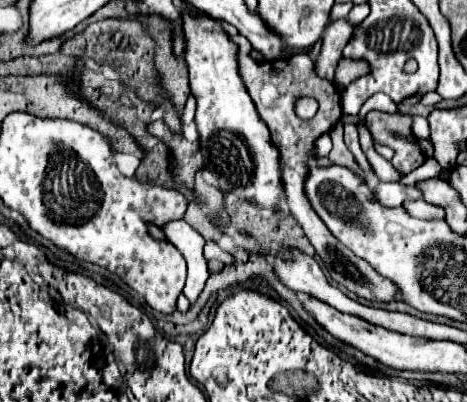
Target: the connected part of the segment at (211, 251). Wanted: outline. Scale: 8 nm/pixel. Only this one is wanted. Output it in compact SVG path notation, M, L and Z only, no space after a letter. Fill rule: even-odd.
M206 242L203 250L206 260L219 260L223 264L231 264L233 256L217 246L217 242Z

